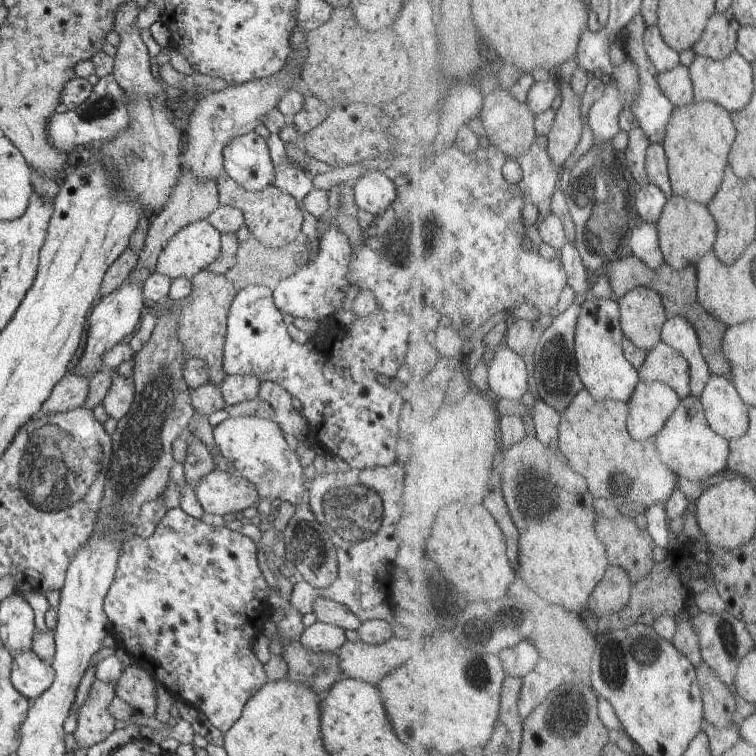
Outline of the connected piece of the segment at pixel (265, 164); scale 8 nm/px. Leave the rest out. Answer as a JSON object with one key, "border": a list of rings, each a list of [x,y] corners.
{"border":[[[250,131],[234,138],[223,149],[224,175],[230,177],[246,190],[254,192],[264,190],[266,186],[270,186],[276,181],[275,174],[278,169],[273,165],[271,157],[265,139],[256,134],[255,131]]]}

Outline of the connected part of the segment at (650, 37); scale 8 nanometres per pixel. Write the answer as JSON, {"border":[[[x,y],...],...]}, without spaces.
{"border":[[[660,25],[649,27],[645,36],[648,52],[654,59],[658,70],[662,73],[670,72],[682,65],[681,52],[666,42]]]}

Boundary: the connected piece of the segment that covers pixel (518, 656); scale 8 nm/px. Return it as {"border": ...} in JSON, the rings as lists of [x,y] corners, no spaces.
{"border":[[[528,640],[517,644],[514,648],[506,649],[506,652],[502,652],[502,658],[506,662],[510,677],[525,678],[538,668],[542,654],[538,646]]]}

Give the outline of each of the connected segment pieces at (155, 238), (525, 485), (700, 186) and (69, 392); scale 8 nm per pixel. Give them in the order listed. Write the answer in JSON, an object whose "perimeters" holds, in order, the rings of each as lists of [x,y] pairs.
{"perimeters":[[[[182,169],[182,178],[178,180],[178,184],[174,187],[174,192],[172,192],[172,196],[170,196],[168,206],[166,206],[160,214],[149,219],[150,226],[147,230],[144,246],[139,254],[136,267],[133,268],[133,271],[129,275],[130,278],[145,281],[155,272],[155,264],[161,251],[163,251],[166,244],[168,244],[169,238],[172,238],[174,234],[182,230],[185,222],[206,219],[211,212],[214,212],[214,210],[219,207],[218,184],[219,181],[215,180],[204,180],[204,182],[202,182],[202,180],[194,178],[188,170]]],[[[537,436],[528,437],[524,442],[505,449],[500,469],[506,480],[506,498],[522,530],[519,576],[526,580],[532,591],[537,591],[539,596],[548,600],[548,606],[560,604],[570,612],[588,613],[590,600],[611,567],[606,544],[598,536],[599,515],[602,511],[596,504],[596,494],[590,490],[590,478],[574,469],[562,450],[552,450]]],[[[706,101],[677,107],[665,140],[676,194],[710,205],[725,185],[739,130],[733,112],[717,102]]],[[[68,371],[51,390],[50,396],[42,404],[41,411],[46,414],[58,414],[80,408],[88,396],[89,377],[78,376]]]]}

